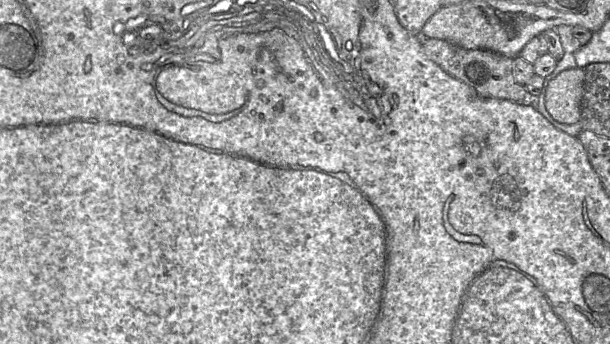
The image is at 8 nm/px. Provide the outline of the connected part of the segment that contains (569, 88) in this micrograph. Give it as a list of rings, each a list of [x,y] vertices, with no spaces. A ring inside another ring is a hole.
[[[578,66],[561,71],[549,83],[545,106],[552,118],[563,124],[581,120],[585,70]]]

